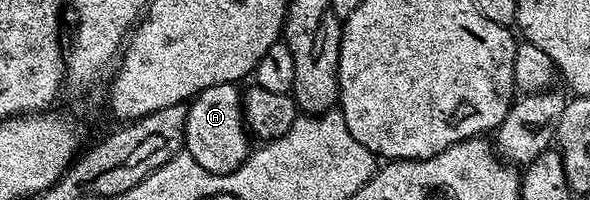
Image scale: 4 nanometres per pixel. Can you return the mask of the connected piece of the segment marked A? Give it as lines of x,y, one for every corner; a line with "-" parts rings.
234,83
213,85
190,100
187,109
185,151
210,173
229,174
248,157
248,128
245,126
241,91

